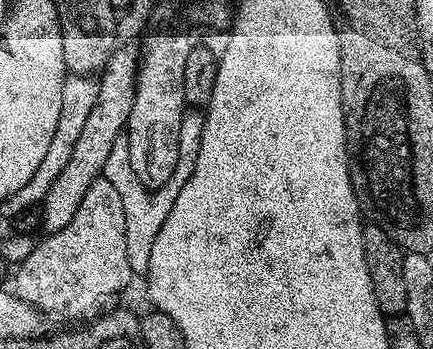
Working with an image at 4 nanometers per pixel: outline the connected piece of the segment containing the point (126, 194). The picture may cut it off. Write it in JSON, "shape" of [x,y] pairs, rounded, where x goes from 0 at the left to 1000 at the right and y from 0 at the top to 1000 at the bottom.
{"shape":[[[430,315],[418,350],[418,401],[413,404],[413,461],[397,510],[379,536],[346,542],[321,519],[312,501],[270,501],[270,507],[240,507],[266,530],[275,567],[284,573],[284,610],[293,633],[293,748],[303,759],[309,791],[333,791],[344,771],[349,748],[349,702],[358,702],[358,679],[367,679],[367,656],[376,656],[376,633],[386,633],[386,610],[395,610],[395,587],[404,564],[413,564],[413,542],[441,507],[450,484],[450,461],[460,450],[460,415],[469,404],[469,358],[473,332],[462,315]]]}

